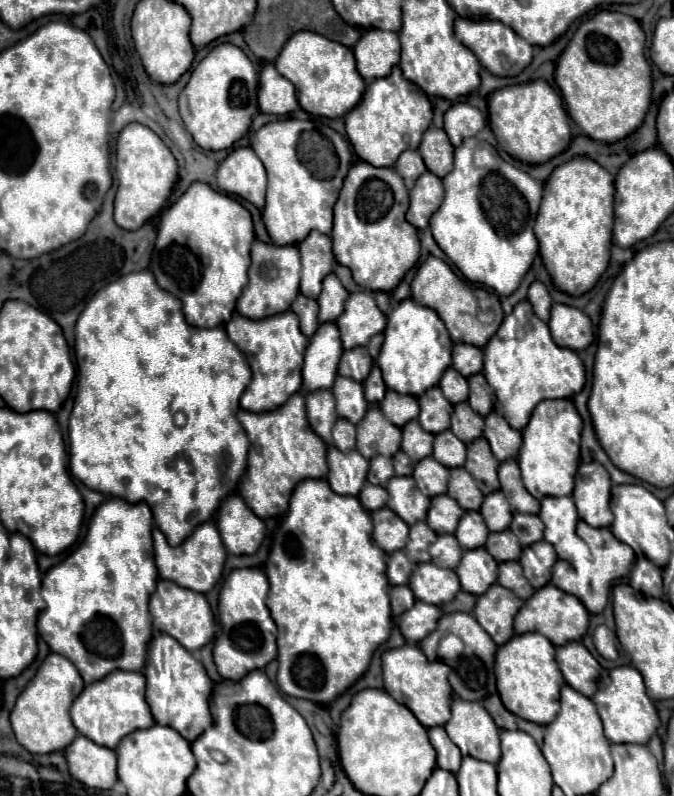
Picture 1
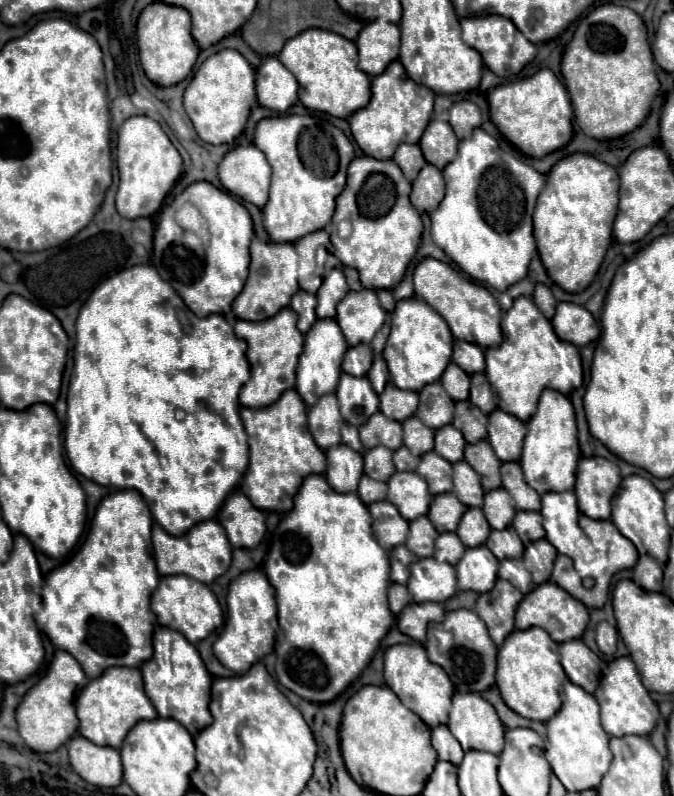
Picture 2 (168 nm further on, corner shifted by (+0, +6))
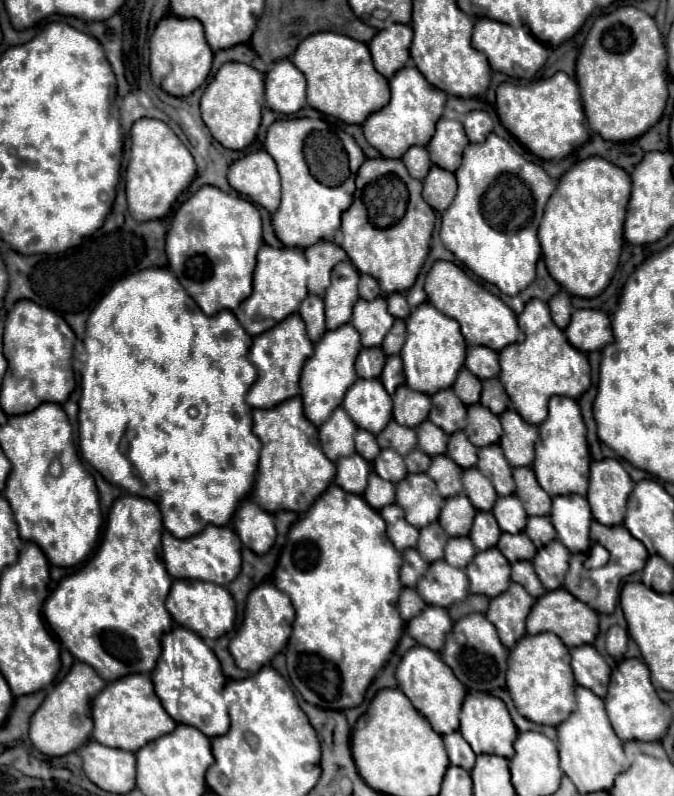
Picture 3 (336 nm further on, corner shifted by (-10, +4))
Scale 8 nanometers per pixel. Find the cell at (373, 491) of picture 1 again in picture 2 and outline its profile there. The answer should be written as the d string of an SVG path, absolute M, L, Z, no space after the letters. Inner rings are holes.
M365 474L361 476L357 494L359 494L359 498L361 498L365 504L377 502L377 500L385 500L385 492L387 492L387 484L385 484L385 482L373 480L373 478L365 476Z

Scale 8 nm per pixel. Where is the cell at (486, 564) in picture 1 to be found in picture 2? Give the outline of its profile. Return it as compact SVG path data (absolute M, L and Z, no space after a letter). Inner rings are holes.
M467 548L465 556L455 566L459 590L489 592L497 580L499 560L489 552L489 548Z

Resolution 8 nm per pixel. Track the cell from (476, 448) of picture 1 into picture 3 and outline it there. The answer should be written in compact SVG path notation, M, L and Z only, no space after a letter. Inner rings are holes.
M499 444L479 448L477 468L483 476L487 476L491 480L491 484L499 496L509 496L515 492L515 482L511 478L511 466Z

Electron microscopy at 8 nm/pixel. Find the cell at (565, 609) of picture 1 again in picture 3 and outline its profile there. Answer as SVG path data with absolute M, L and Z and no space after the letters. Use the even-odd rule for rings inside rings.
M557 588L557 590L543 594L541 598L537 598L526 621L526 632L527 634L553 632L563 640L565 646L573 648L573 646L581 646L581 644L593 644L593 640L597 636L597 626L599 626L599 618L597 618L595 610L591 610L581 600L577 600L565 588Z

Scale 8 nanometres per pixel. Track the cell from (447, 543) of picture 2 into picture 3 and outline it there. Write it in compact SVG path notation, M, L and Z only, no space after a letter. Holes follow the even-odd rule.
M449 538L445 546L445 560L455 568L465 568L475 556L475 546L471 546L469 538Z

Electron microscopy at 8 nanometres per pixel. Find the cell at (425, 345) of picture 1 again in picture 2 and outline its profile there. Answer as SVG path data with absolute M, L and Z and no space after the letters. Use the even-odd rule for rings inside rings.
M419 298L397 302L397 308L391 314L391 334L383 350L391 380L397 388L419 392L425 384L437 382L441 378L441 372L451 362L451 348L453 334L449 332L449 326L441 318L441 314L433 312L433 308L429 308L429 304Z

